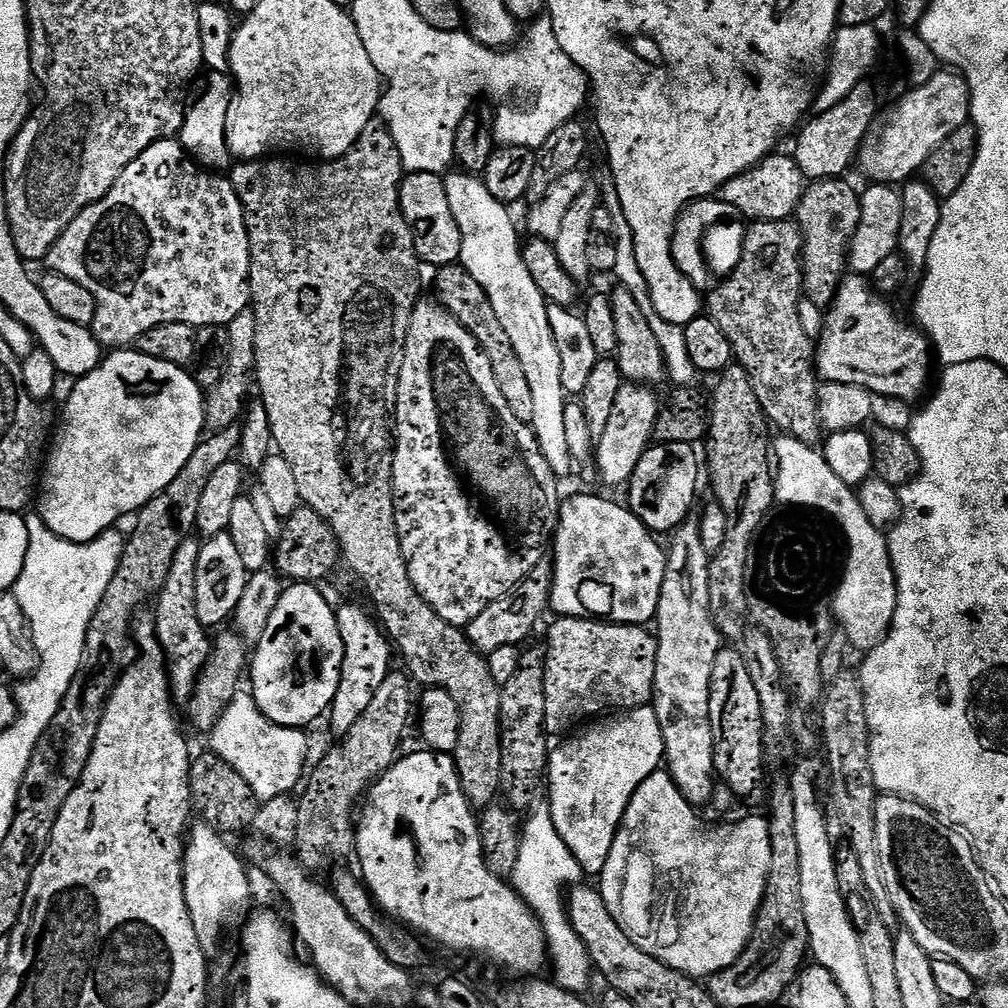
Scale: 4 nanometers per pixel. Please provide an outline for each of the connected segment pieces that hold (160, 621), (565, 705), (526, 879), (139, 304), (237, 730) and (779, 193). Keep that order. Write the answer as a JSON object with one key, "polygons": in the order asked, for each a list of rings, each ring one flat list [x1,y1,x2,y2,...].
{"polygons":[[[196,538,186,539,182,542,182,546,178,546,178,554,174,554,170,574,166,574,166,582,161,586,154,600,156,637,164,647,168,674,172,682,172,694,177,701,183,700,183,702,192,699,196,691,196,682,200,679,200,672,212,655,214,647,209,629,205,628,196,613,196,567,200,546,201,541]],[[566,616,555,622,557,624,548,632,548,648,544,657,544,727,549,733,568,734,589,718,613,710,651,705,656,669,656,638,647,627,579,616]],[[537,803,527,816,522,824,518,862,512,871,510,883,540,920,544,936,548,940,550,968,556,971,556,983,561,984,567,992,584,994,592,984,594,965,587,946,572,928,566,903,566,889,581,883,580,863,578,858,574,858,574,854,570,854,570,846,562,842,562,834,558,834,558,826,554,826,552,809,547,803]],[[169,138,154,142,143,154,134,158,134,162,130,162,130,166,126,166,126,170,122,170,118,182,114,182,114,186,102,199,91,204,86,210,82,210,82,214,78,214,78,218,74,218,74,222,60,235,58,242,48,252,46,264,52,267,49,269,55,275,70,278,74,282,86,286,86,290,90,290,90,294,94,294,96,317,90,327,96,336,96,341,105,349,127,349,129,346,135,345,136,340,142,338,142,334,146,334,146,330,154,330,154,326,163,324,189,324,191,328,197,330,212,328,217,326,216,324,227,326,234,318,238,318,238,314,242,314,249,307,248,275,252,255,244,221,244,207,234,190,231,179,224,177,223,180,220,176,223,175,213,174,211,171,201,168,175,139]],[[237,691,228,708,220,715,210,733,211,751,234,766,242,778,254,790,256,799,263,802,279,795,289,795,305,775,304,763,308,760,308,740,298,728,276,724,256,705,255,698,247,691]],[[771,153,741,176,724,183,722,197,732,208,737,208,752,222,784,222,795,213,805,192,804,171,793,157]]]}

